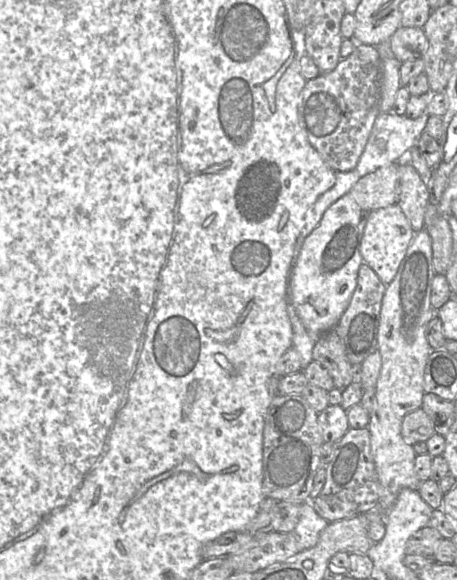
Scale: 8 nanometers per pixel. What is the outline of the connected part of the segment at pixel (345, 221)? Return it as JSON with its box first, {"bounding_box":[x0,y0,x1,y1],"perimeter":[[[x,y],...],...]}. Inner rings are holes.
{"bounding_box":[286,193,367,336],"perimeter":[[[350,193],[343,195],[324,212],[294,261],[286,281],[286,295],[311,336],[320,336],[333,329],[349,305],[363,263],[360,243],[366,218],[367,213]]]}

